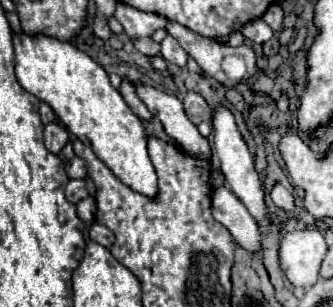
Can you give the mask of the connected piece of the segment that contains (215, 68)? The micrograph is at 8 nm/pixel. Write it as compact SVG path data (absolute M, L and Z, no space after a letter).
M169 21L169 25L165 27L169 35L173 35L179 45L199 63L199 67L211 75L213 79L217 79L219 83L231 87L233 81L223 73L221 69L221 61L227 57L227 55L241 55L247 63L247 69L249 69L249 75L255 75L255 53L251 47L247 45L241 45L241 47L229 47L229 45L219 45L215 41L209 41L201 35L195 35L193 31L185 29L183 25L175 23L175 21Z

